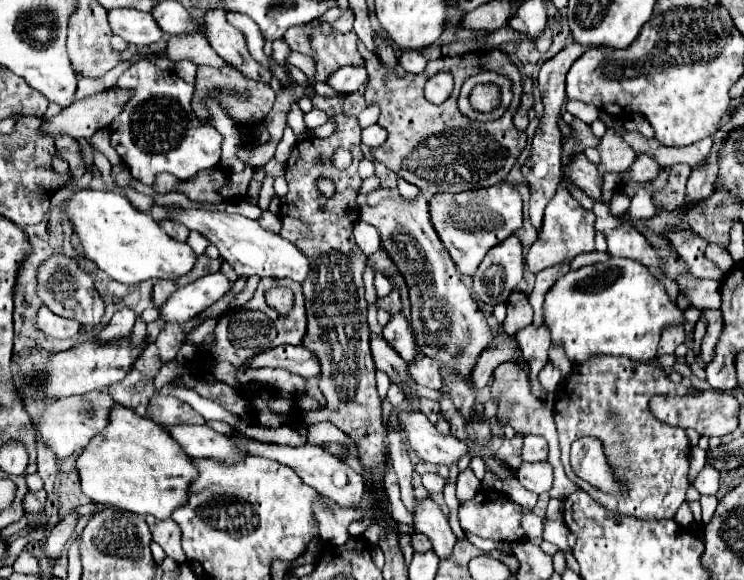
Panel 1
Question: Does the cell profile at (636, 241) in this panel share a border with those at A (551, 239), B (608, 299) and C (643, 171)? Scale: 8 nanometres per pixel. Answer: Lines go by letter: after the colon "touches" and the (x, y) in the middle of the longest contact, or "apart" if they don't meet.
A: touches (595, 220)
B: touches (630, 258)
C: apart

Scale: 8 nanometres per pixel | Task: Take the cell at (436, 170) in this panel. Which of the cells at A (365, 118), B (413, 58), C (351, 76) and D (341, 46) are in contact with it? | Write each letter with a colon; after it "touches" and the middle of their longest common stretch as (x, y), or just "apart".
A: touches (379, 108)
B: touches (412, 72)
C: touches (367, 74)
D: touches (359, 53)

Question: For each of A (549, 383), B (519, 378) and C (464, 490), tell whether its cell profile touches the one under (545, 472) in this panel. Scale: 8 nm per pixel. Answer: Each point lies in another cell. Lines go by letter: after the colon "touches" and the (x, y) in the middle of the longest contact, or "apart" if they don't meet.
A: apart
B: touches (553, 474)
C: apart

